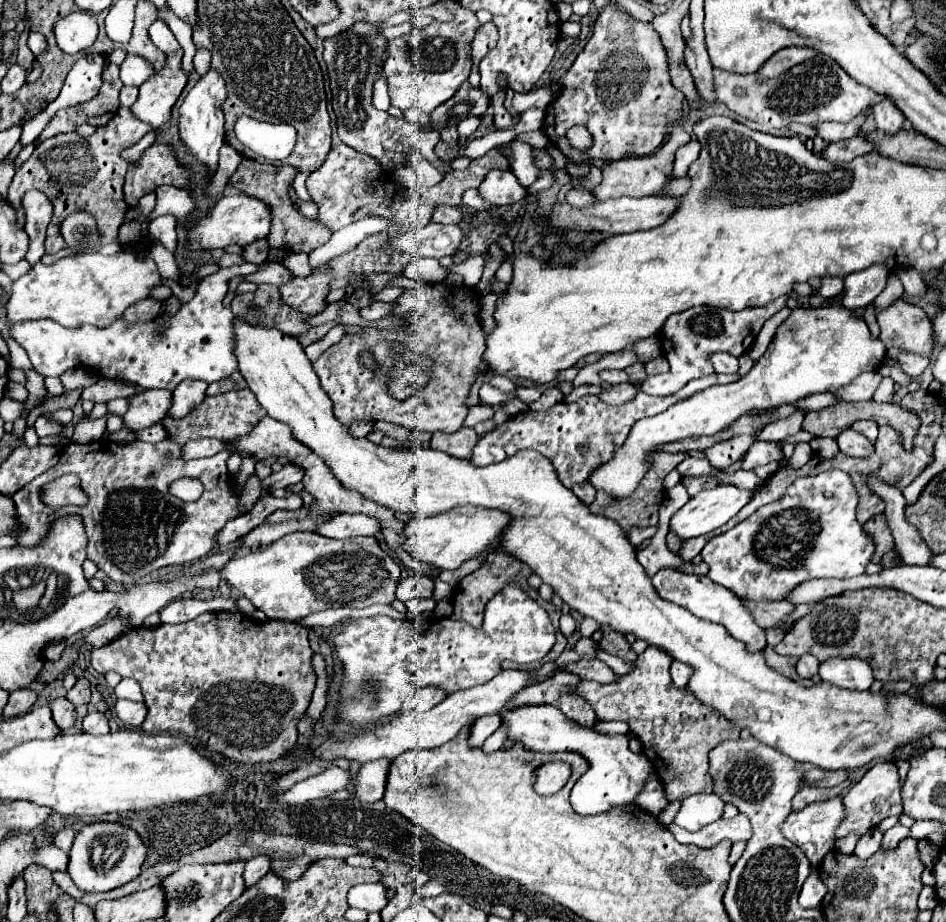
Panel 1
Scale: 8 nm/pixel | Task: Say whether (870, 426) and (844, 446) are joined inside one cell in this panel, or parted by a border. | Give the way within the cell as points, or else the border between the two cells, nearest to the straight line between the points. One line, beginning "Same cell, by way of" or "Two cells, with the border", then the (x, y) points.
Two cells, with the border (851, 426), (855, 431), (862, 433), (865, 437), (867, 437), (869, 441), (871, 441), (872, 444), (875, 445)

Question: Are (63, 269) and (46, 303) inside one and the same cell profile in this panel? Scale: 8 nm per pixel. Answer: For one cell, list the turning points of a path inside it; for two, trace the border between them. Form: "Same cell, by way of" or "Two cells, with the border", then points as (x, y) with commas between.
Same cell, by way of (58, 290)

